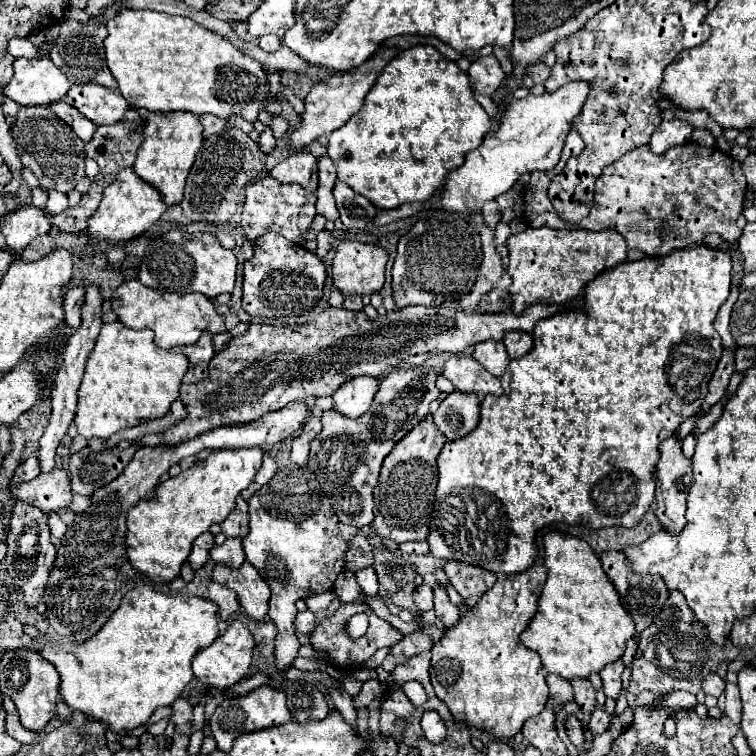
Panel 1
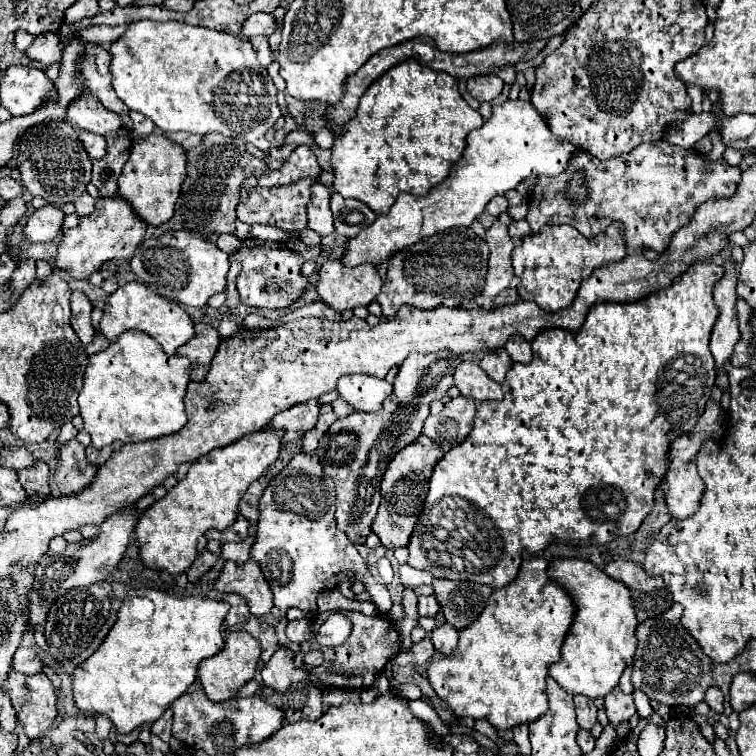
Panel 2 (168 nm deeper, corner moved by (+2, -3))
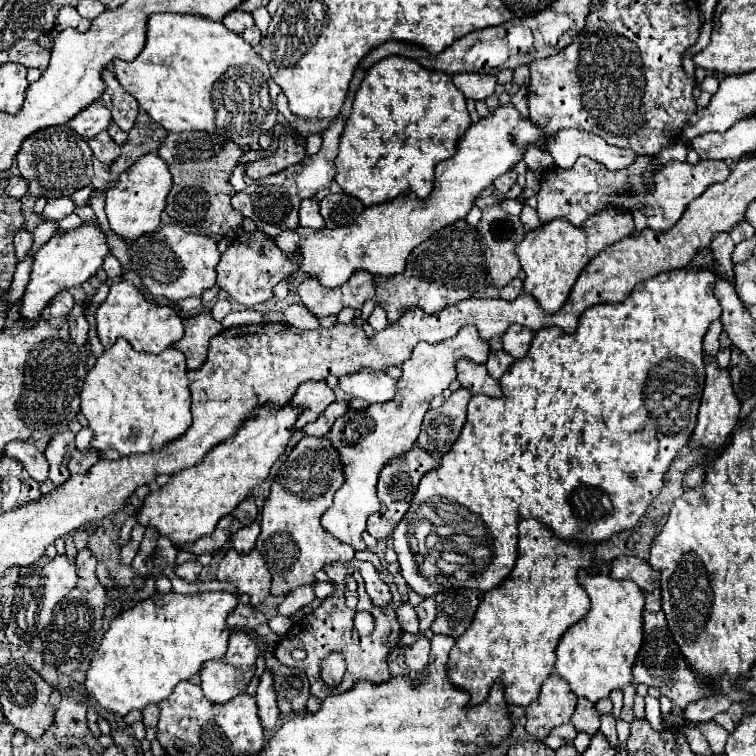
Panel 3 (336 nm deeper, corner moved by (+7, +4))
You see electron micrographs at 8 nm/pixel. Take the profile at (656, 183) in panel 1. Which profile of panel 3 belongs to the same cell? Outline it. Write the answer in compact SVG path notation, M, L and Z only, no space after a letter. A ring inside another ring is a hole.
M638 154L634 164L624 170L608 170L604 164L580 156L570 170L550 168L548 174L542 176L540 190L538 190L538 218L542 222L550 222L554 218L564 218L574 226L582 226L590 216L602 212L604 208L620 208L620 210L640 210L648 218L648 228L656 232L666 232L672 228L680 216L684 214L686 206L706 192L708 186L714 182L724 182L730 174L724 160L702 160L698 164L670 160L660 164L654 172L654 180L650 190L646 190L644 172L652 164L654 156Z

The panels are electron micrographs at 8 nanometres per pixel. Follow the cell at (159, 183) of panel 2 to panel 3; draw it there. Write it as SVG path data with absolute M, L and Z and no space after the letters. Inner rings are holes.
M144 154L140 156L126 172L120 174L118 182L106 192L108 200L106 200L106 216L108 216L108 224L112 228L112 232L116 232L118 236L122 236L126 242L136 240L138 236L146 234L146 232L154 232L160 224L160 216L166 208L166 196L172 188L172 174L168 172L168 164L158 156L158 154Z

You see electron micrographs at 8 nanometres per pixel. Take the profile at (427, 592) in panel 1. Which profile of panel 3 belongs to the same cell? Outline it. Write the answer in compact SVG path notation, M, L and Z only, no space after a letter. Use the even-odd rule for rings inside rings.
M424 598L416 606L416 614L420 616L420 634L424 634L430 628L430 624L434 622L434 618L436 618L436 602L434 602L434 598Z

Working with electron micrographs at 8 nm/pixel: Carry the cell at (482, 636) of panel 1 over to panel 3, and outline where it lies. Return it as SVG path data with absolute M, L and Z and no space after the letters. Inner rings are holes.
M528 518L522 520L518 526L518 558L514 570L510 576L496 586L494 590L484 592L484 598L476 610L476 616L462 634L450 656L448 656L448 678L454 686L466 690L470 694L470 706L476 706L486 700L490 694L490 688L494 682L502 682L504 686L504 698L510 706L522 706L526 708L530 702L534 702L540 694L542 682L552 674L554 662L556 662L556 646L562 634L576 624L590 608L590 598L586 596L586 590L578 582L578 570L596 570L596 564L592 562L590 552L582 552L574 542L566 542L560 538L554 538L548 528L544 528L540 522Z

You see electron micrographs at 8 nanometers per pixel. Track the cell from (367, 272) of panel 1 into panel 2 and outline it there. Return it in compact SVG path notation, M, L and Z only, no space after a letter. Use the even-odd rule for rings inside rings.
M339 259L325 261L319 269L317 295L323 303L335 311L355 309L359 305L369 305L381 291L381 277L377 269L369 263L347 269Z

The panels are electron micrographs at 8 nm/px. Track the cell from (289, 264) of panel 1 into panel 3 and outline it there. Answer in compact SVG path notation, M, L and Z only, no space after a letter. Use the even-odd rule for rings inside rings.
M260 232L244 234L244 236L246 236L246 240L242 240L242 236L238 236L228 246L228 250L222 254L222 258L218 262L216 272L218 272L218 286L224 288L242 306L252 308L256 304L270 300L274 296L274 286L282 278L296 272L302 258L300 258L300 252L292 252L292 254L282 252L270 236L264 236Z

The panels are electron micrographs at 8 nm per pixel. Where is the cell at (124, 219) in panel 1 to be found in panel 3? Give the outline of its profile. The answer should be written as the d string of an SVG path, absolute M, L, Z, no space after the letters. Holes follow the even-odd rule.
M82 222L82 226L78 226L76 230L56 232L48 240L48 244L44 244L34 256L30 282L22 296L22 310L20 310L22 318L30 322L38 320L40 312L44 310L44 306L56 292L72 288L72 286L82 286L86 280L90 280L102 266L102 260L106 254L110 254L108 236L98 222Z

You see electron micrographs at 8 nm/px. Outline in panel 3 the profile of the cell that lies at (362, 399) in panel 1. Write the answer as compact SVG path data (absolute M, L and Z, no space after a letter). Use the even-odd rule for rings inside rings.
M362 368L360 372L340 376L338 386L352 398L362 398L370 404L388 402L396 392L396 380L390 378L384 370Z

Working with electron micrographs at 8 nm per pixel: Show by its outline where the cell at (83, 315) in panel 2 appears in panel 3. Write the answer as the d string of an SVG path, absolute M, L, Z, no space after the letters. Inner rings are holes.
M76 304L68 316L68 326L70 326L70 336L78 346L84 346L88 340L88 320L84 316L84 304Z

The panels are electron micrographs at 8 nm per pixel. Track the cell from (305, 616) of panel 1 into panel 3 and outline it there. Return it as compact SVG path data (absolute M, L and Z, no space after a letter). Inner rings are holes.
M274 616L270 622L268 622L268 626L278 634L278 636L284 636L290 628L292 628L292 624L294 624L294 620L290 618L290 616Z

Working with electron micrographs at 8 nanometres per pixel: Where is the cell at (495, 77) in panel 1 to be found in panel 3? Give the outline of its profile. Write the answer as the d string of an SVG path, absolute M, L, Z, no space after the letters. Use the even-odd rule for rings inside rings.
M456 74L452 76L456 88L472 100L484 100L490 94L494 94L496 88L496 76L486 74Z

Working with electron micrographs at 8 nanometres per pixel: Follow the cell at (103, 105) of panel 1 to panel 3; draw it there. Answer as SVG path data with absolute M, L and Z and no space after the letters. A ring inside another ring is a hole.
M96 100L94 104L90 104L88 108L80 110L70 122L68 128L72 128L76 134L80 134L82 138L92 138L104 130L108 130L110 124L110 112L108 108L102 106L100 100Z

